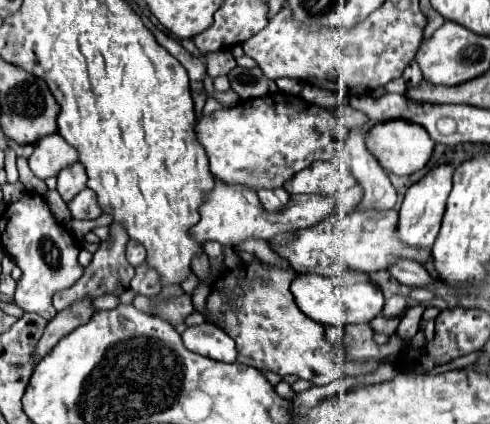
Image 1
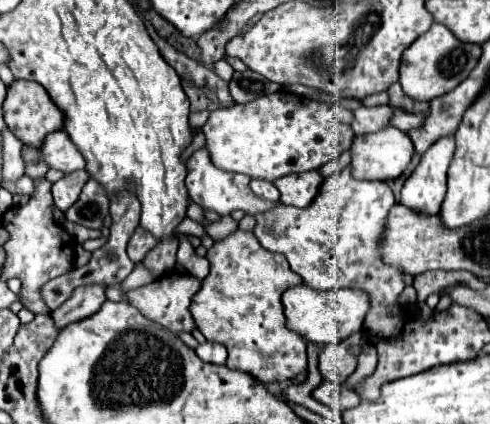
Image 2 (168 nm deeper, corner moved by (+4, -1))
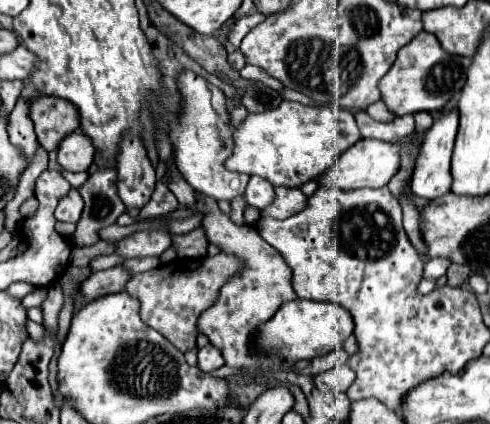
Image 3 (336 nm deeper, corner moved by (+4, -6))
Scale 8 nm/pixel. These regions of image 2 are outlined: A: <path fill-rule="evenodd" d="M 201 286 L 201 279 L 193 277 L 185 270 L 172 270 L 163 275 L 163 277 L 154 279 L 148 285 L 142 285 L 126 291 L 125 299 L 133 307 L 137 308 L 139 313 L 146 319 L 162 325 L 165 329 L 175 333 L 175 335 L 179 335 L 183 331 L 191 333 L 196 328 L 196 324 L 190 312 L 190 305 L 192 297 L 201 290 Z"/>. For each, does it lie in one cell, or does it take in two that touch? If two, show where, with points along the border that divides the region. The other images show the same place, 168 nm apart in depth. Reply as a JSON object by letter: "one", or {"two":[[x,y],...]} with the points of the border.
{"A":"one"}

